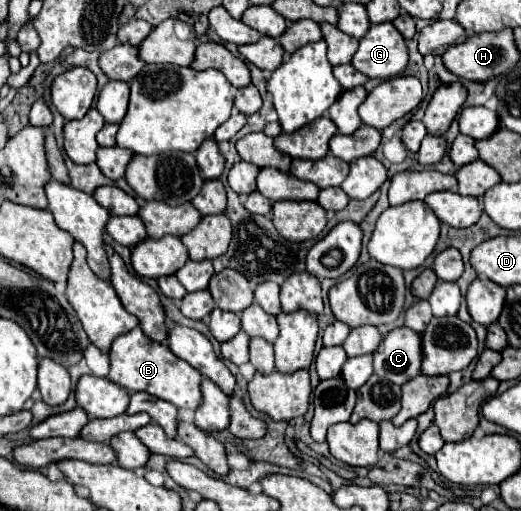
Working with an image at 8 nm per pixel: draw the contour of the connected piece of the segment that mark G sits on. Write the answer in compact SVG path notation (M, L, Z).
M393 23L371 25L367 35L359 41L351 65L367 77L391 79L407 67L407 45Z

